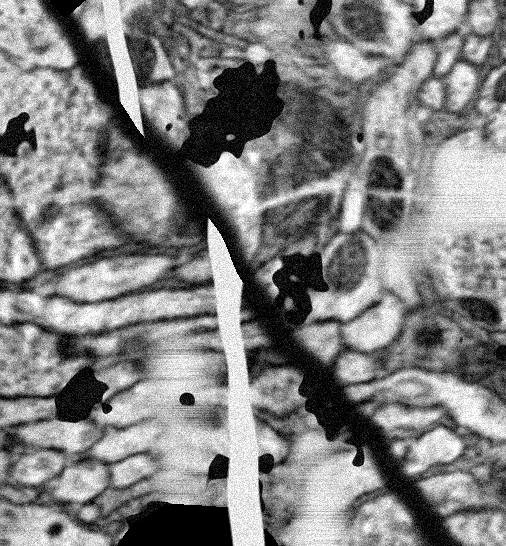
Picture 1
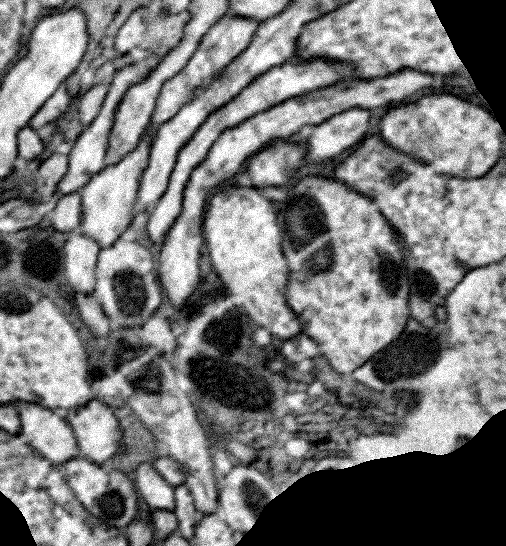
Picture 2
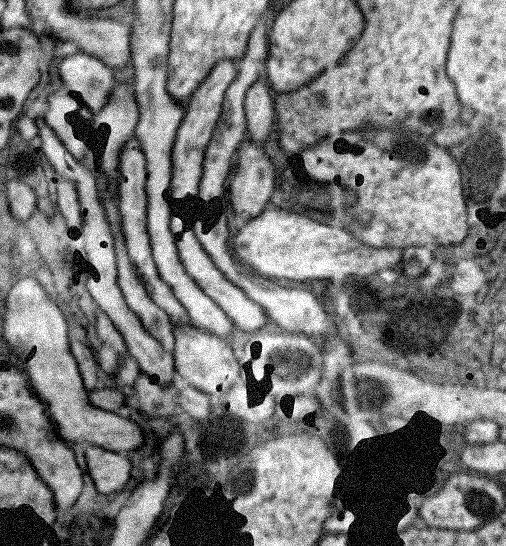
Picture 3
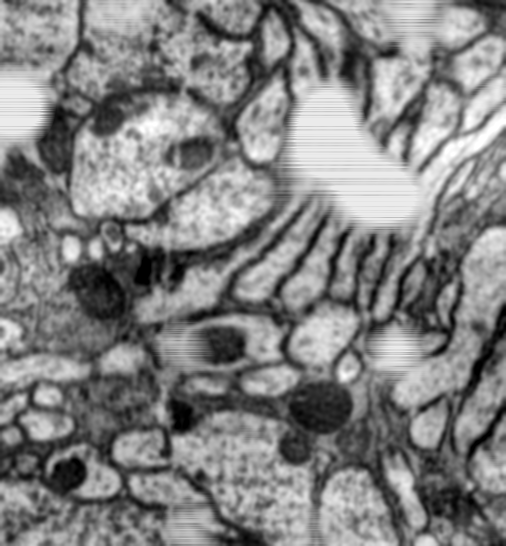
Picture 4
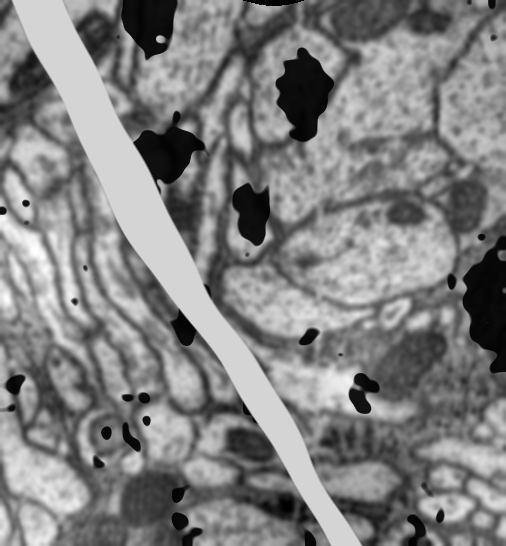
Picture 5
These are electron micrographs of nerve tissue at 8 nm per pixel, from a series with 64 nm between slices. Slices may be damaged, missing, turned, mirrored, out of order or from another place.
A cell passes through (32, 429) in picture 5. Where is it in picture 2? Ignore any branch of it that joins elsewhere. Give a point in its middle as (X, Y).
(29, 146)

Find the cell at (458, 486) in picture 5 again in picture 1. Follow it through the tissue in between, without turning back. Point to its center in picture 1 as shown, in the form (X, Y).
(432, 95)

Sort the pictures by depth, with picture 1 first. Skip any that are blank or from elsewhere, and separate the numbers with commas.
1, 2, 3, 4, 5

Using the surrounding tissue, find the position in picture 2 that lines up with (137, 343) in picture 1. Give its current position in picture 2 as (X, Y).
(265, 86)

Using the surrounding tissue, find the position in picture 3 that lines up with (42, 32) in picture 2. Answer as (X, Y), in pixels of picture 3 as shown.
(17, 338)

